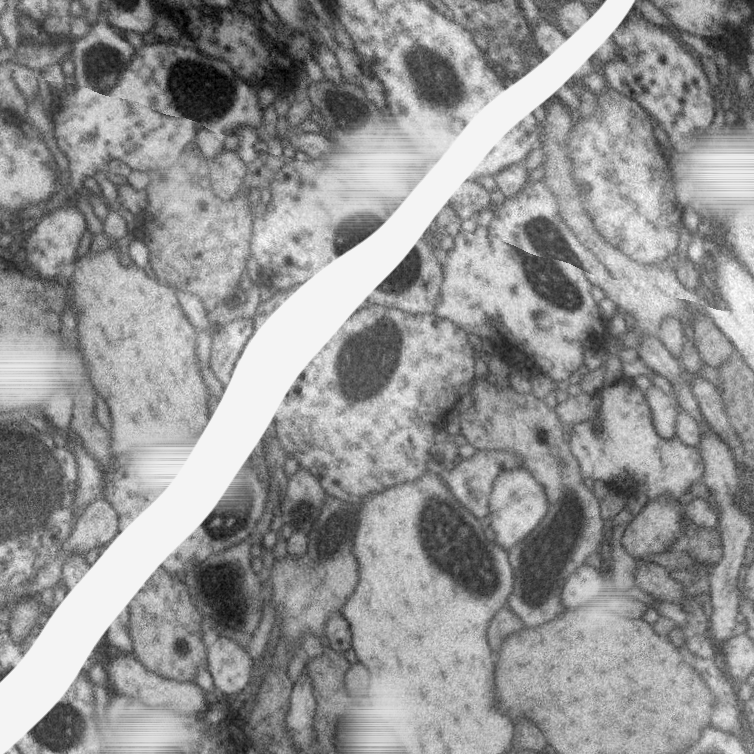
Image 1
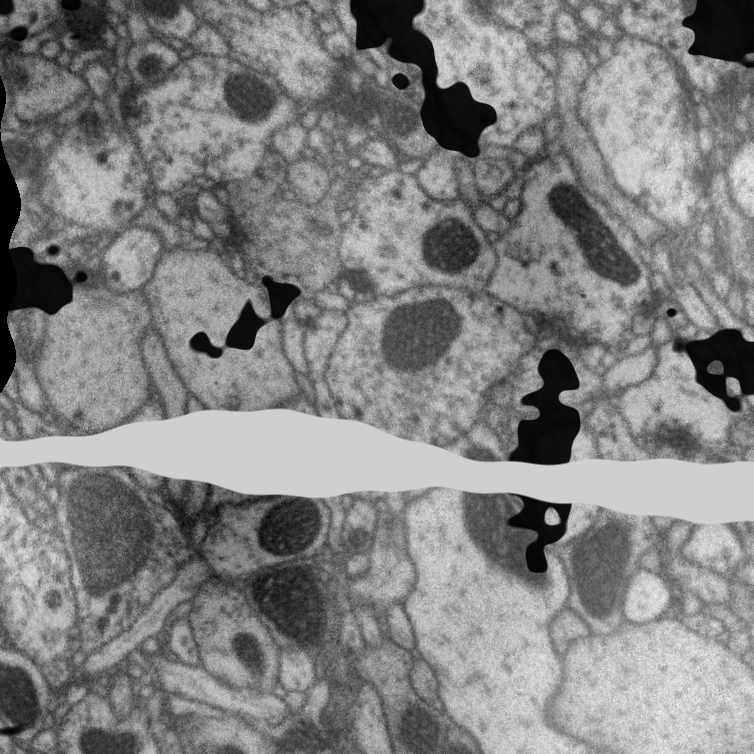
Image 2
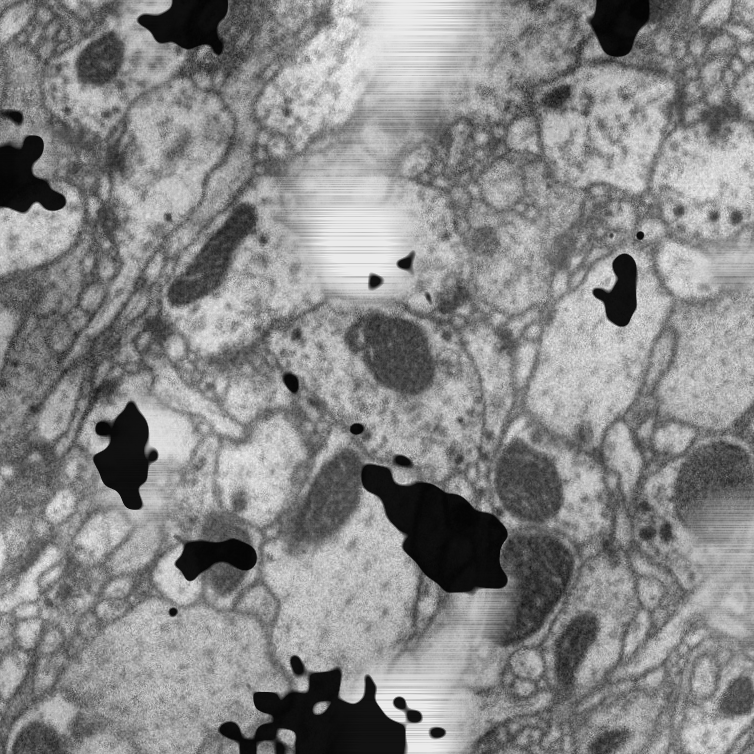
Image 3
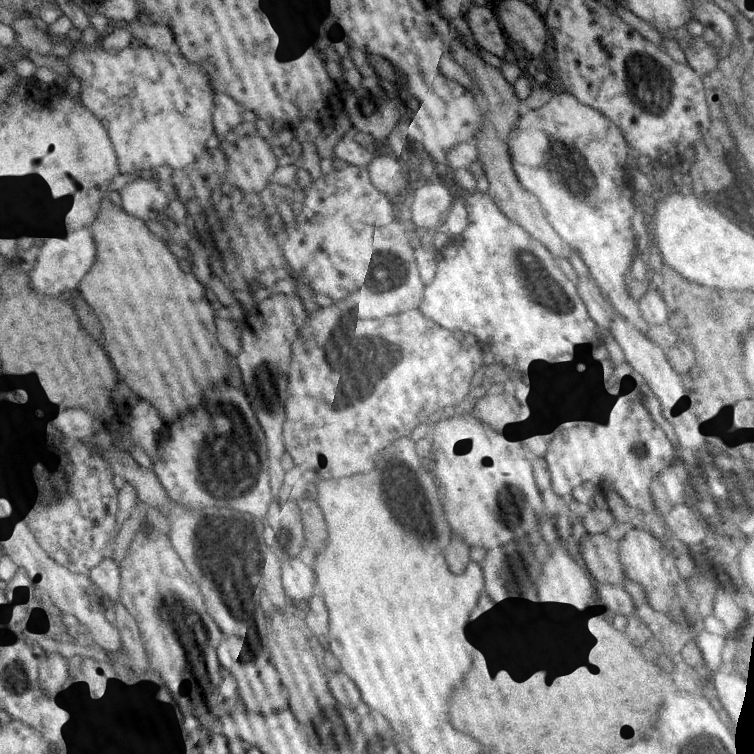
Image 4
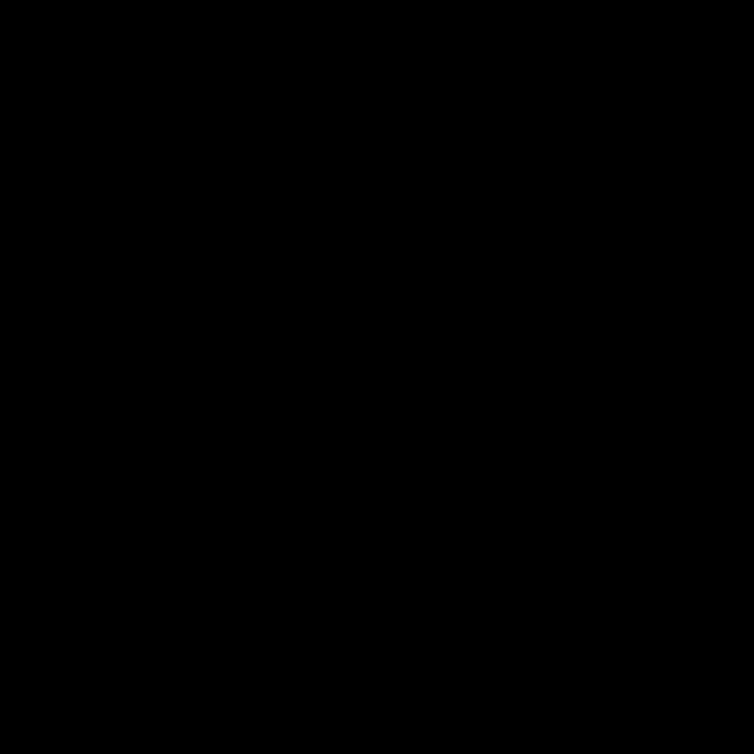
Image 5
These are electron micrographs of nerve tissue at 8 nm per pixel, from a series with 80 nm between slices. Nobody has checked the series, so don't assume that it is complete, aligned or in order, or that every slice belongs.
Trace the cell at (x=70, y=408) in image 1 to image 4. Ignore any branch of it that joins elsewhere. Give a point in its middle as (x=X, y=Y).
(x=77, y=424)

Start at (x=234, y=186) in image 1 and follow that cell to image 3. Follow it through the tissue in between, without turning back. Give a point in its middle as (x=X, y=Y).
(x=502, y=187)

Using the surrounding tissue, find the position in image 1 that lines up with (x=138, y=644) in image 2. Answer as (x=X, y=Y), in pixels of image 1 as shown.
(x=35, y=592)

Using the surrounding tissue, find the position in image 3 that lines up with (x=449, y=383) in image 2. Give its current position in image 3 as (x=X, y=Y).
(x=364, y=398)

